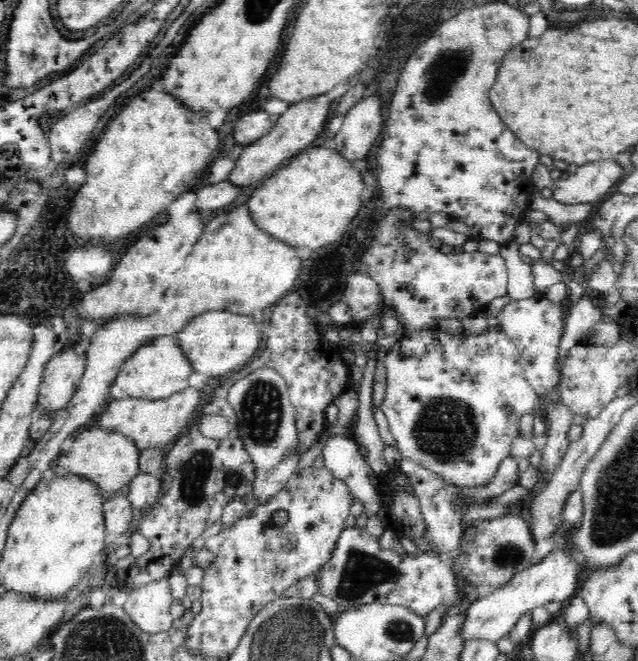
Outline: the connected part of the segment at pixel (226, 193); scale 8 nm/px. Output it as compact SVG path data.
M225 180L206 185L195 192L196 200L195 203L192 203L191 210L198 212L200 215L203 212L218 214L221 212L221 208L235 202L241 191L242 188L236 188L230 183L226 183Z

